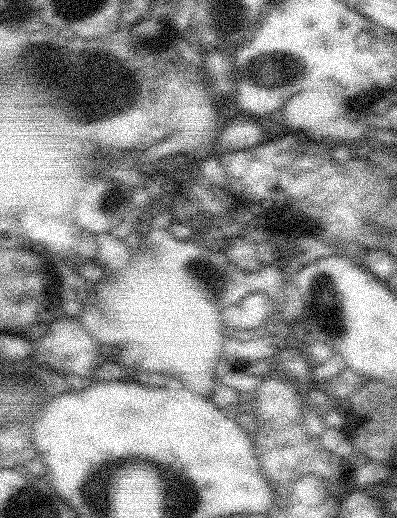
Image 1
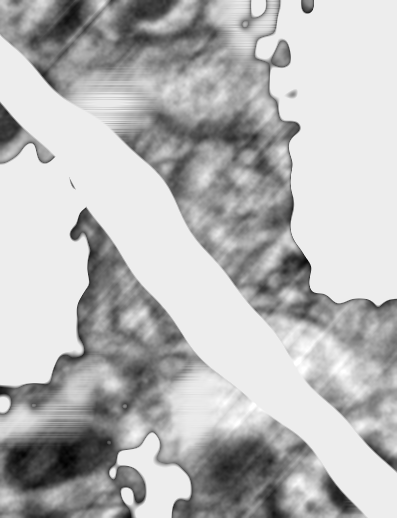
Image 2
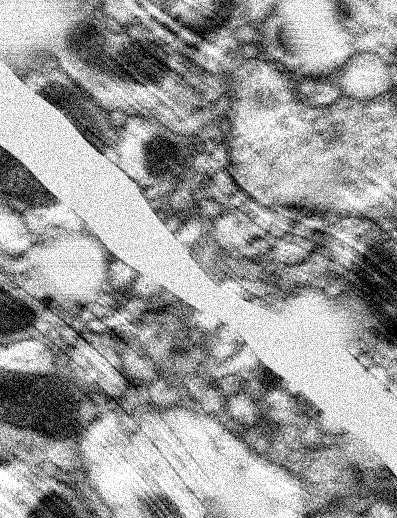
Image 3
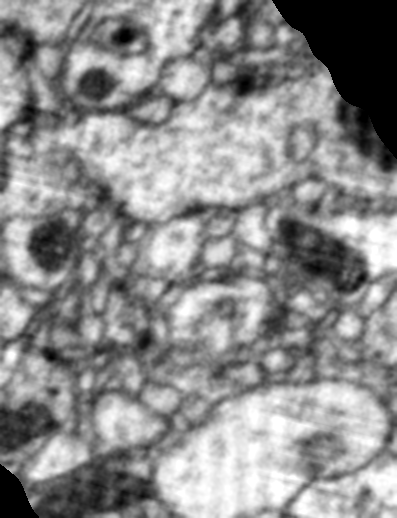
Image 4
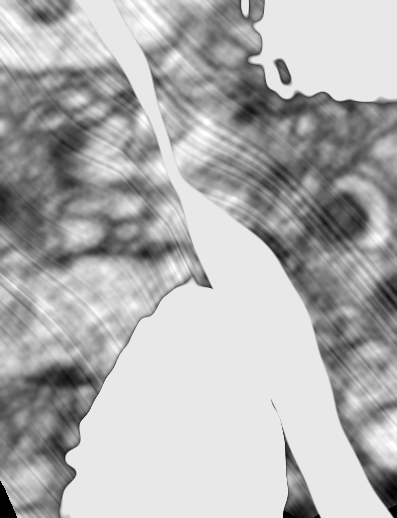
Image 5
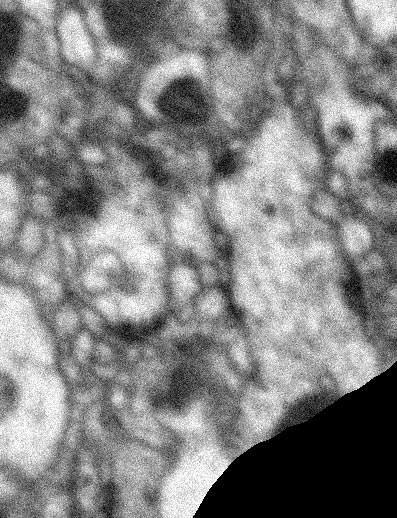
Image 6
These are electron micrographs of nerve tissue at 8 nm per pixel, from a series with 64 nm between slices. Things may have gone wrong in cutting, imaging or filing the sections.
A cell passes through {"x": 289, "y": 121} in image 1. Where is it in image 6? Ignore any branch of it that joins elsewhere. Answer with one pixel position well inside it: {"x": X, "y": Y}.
{"x": 357, "y": 242}

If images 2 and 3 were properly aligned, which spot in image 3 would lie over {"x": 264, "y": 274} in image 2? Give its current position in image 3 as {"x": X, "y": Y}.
{"x": 226, "y": 372}

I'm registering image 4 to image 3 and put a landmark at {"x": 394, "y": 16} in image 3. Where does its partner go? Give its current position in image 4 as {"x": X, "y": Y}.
{"x": 172, "y": 11}

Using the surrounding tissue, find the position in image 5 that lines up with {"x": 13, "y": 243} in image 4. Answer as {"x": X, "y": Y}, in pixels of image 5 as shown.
{"x": 378, "y": 222}

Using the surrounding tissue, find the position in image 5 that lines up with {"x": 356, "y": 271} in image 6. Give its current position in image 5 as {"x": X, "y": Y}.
{"x": 81, "y": 384}

